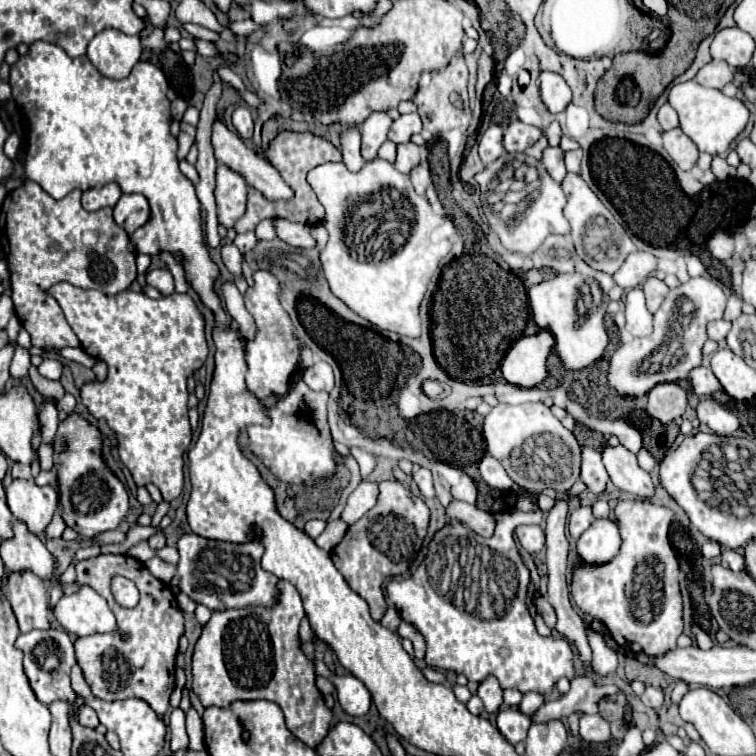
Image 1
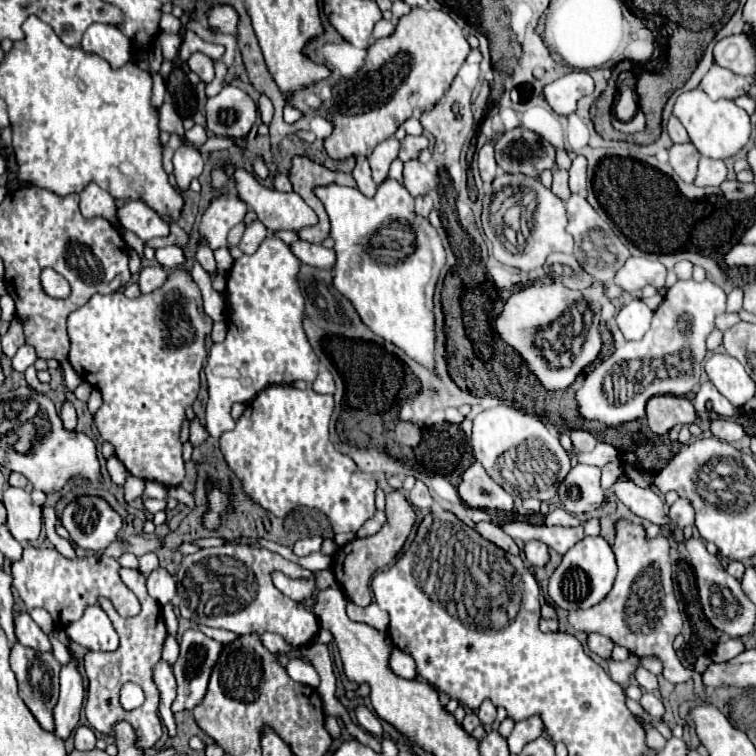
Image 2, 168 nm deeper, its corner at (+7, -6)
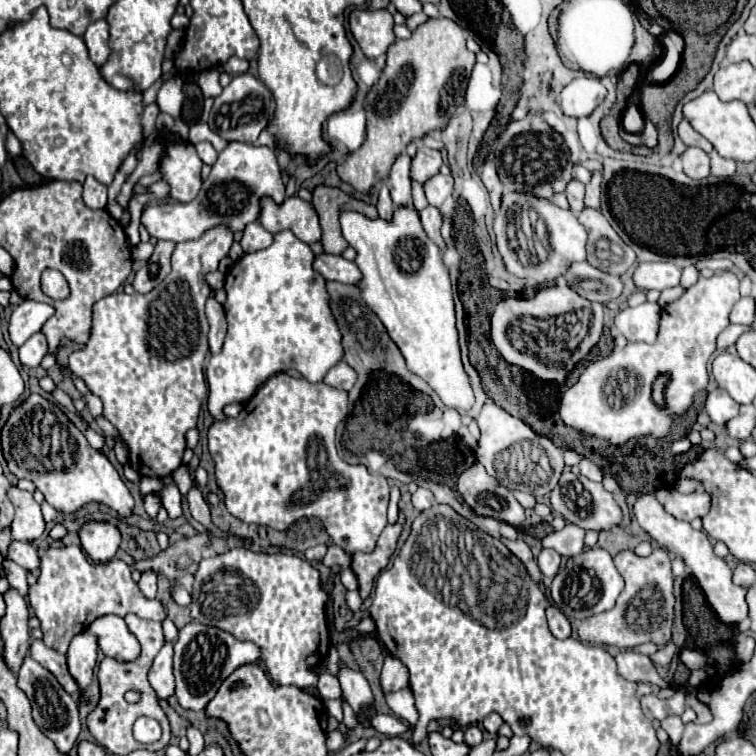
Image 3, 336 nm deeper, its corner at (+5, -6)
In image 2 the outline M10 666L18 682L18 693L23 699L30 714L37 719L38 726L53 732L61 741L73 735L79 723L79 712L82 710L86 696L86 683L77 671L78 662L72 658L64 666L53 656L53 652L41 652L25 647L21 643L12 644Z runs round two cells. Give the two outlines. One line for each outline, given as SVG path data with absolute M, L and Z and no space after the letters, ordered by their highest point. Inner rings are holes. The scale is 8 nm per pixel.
M21 643L12 644L10 652L10 666L18 682L18 693L23 699L26 707L29 707L30 714L37 719L38 726L46 731L53 732L54 721L52 709L56 706L60 691L60 671L62 665L53 656L53 652L41 652L25 647Z
M72 658L70 662L62 666L60 671L60 691L57 699L56 706L52 709L52 716L54 721L53 734L57 736L61 741L65 741L69 736L73 735L76 726L79 723L80 717L79 712L82 710L86 696L86 683L77 671L78 662Z

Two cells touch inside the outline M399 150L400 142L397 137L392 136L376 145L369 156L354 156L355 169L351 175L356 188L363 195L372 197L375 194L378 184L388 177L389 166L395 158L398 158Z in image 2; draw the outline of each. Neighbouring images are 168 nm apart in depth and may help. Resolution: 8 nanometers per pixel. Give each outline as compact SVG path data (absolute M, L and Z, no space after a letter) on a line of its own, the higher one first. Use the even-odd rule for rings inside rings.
M392 136L376 145L373 152L366 157L375 183L382 183L388 177L389 166L395 158L398 158L399 150L400 142L397 137Z
M354 156L355 169L351 175L355 181L356 188L363 193L366 197L372 197L375 194L378 184L373 181L372 172L364 156Z

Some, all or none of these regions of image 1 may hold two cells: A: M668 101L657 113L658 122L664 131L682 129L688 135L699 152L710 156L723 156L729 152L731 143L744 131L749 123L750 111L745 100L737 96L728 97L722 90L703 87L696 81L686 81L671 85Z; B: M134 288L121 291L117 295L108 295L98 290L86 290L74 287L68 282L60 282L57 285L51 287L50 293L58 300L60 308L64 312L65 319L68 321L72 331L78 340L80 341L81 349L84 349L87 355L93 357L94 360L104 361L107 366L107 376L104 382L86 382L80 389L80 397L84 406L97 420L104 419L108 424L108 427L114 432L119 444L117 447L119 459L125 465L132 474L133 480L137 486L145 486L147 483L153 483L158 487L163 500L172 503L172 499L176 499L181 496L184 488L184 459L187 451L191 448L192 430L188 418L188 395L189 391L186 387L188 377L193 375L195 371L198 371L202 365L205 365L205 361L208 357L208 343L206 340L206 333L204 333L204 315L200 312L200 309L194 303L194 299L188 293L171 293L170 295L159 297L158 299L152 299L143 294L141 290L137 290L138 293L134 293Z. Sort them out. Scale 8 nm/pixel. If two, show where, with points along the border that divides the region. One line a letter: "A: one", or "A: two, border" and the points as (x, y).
A: two, border (667, 101), (677, 114), (679, 127)
B: one

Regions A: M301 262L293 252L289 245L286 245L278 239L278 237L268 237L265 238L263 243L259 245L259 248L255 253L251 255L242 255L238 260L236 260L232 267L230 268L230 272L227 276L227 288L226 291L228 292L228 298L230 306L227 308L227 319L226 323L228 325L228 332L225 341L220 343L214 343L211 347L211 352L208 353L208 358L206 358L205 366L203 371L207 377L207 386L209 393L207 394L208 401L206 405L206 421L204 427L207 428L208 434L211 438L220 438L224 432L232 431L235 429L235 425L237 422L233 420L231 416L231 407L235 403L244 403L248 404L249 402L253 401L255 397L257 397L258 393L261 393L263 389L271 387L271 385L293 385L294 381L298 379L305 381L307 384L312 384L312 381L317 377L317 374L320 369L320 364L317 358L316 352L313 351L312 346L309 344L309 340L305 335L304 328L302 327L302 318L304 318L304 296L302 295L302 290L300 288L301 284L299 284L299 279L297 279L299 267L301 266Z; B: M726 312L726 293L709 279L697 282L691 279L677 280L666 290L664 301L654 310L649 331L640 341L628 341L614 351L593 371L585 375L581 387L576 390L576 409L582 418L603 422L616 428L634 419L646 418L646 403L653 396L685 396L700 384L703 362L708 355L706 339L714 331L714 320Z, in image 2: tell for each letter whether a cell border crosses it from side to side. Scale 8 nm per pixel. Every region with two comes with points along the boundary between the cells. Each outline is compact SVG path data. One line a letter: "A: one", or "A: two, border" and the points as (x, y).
A: one
B: one

